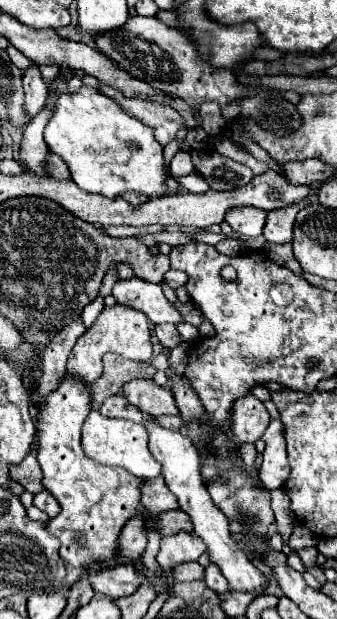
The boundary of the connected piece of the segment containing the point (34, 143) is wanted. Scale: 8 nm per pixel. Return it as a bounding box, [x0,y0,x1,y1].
[22,94,56,175]

